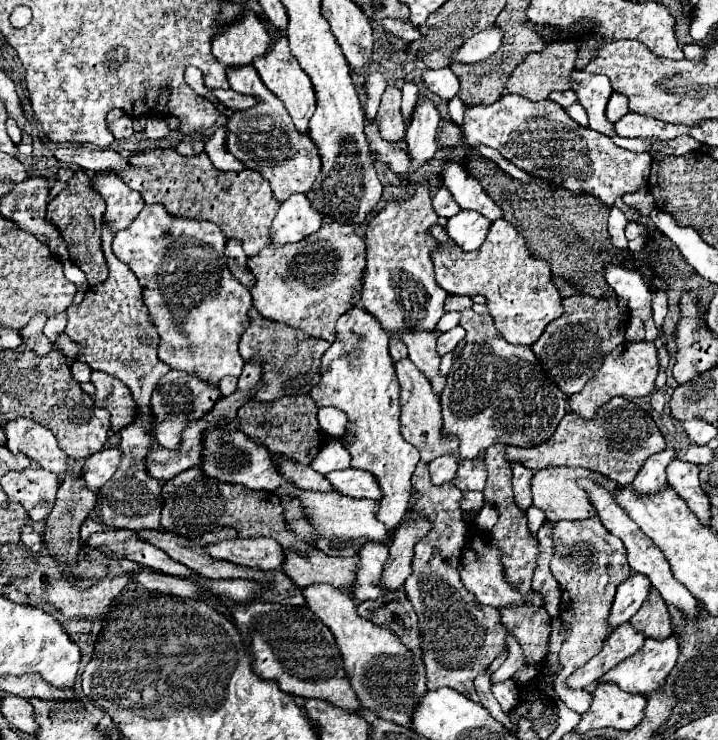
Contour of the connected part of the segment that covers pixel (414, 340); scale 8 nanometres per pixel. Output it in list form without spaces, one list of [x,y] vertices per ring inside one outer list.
[[[427,331],[407,333],[401,339],[409,349],[409,359],[429,379],[433,391],[437,395],[441,395],[445,385],[447,385],[447,377],[439,375],[441,357],[437,353],[437,337],[435,337],[435,333],[427,333]]]

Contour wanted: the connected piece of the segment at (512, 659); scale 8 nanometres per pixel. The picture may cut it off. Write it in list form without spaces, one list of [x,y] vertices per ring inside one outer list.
[[[505,629],[507,631],[507,647],[509,647],[509,657],[505,659],[505,663],[491,675],[491,681],[493,683],[497,683],[497,681],[507,681],[507,679],[511,679],[523,665],[525,665],[525,657],[523,657],[523,651],[521,651],[521,647],[519,647],[519,643],[517,643],[517,639],[513,637],[513,633],[509,633],[509,629]]]

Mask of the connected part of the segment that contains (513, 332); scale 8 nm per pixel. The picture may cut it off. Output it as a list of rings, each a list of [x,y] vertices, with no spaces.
[[[505,219],[493,221],[485,243],[473,253],[465,253],[461,247],[457,247],[453,243],[453,239],[447,235],[445,227],[441,227],[441,225],[433,227],[433,231],[431,231],[433,237],[435,237],[435,229],[437,229],[437,239],[441,243],[439,251],[433,253],[437,283],[451,295],[479,295],[479,293],[483,293],[489,299],[489,313],[493,313],[495,327],[509,343],[533,345],[539,339],[539,335],[543,333],[543,329],[547,327],[547,323],[551,323],[553,319],[563,315],[563,305],[561,305],[563,299],[561,299],[557,287],[553,285],[553,279],[551,279],[553,273],[551,273],[549,261],[539,259],[529,251],[527,239],[517,231],[517,227],[513,227],[513,223],[509,223]]]

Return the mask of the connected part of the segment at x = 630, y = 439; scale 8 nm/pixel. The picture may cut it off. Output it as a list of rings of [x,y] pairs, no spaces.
[[[613,397],[605,405],[601,405],[593,419],[583,419],[579,413],[569,411],[557,425],[553,437],[537,447],[507,447],[509,461],[519,461],[533,471],[571,465],[571,467],[587,467],[597,471],[617,483],[629,487],[643,467],[643,463],[665,449],[665,439],[647,411],[637,407],[633,401],[625,397]]]

